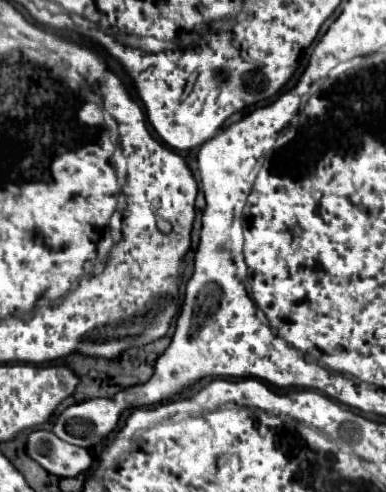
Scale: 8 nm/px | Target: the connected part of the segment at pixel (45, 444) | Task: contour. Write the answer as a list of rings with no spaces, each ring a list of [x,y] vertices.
[[[33,430],[27,436],[25,452],[45,470],[57,476],[77,476],[91,466],[91,456],[85,448],[63,442],[53,432]]]

